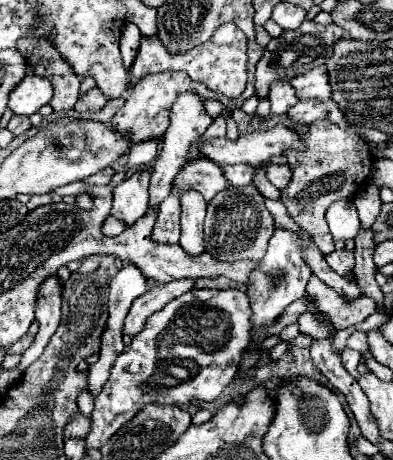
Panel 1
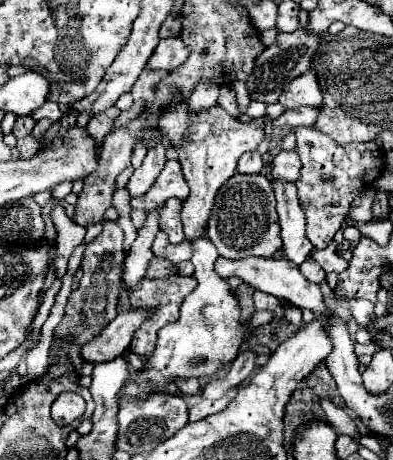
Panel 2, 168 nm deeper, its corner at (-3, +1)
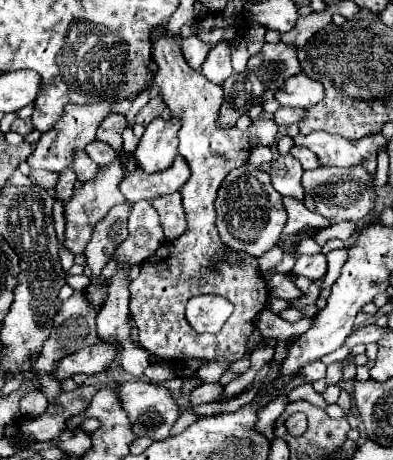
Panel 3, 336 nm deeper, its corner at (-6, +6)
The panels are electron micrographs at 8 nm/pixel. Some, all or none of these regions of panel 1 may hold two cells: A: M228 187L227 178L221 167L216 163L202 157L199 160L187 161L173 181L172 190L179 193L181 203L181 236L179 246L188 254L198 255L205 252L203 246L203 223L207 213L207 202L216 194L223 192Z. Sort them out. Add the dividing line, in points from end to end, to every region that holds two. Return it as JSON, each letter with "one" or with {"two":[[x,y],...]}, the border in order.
{"A":{"two":[[179,193],[186,188],[195,188],[207,201]]}}

